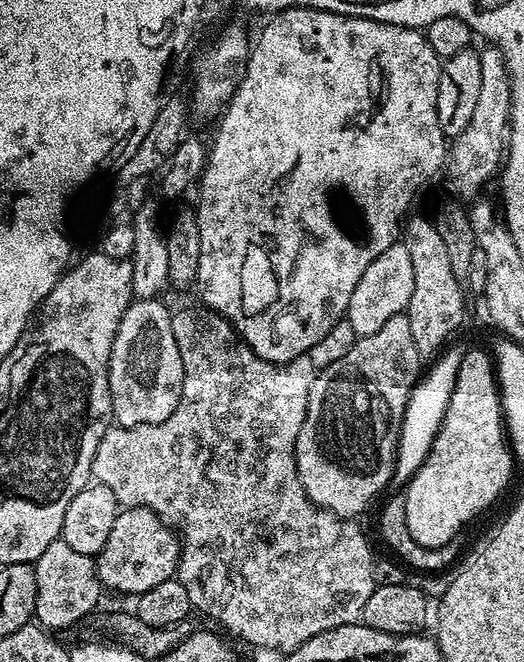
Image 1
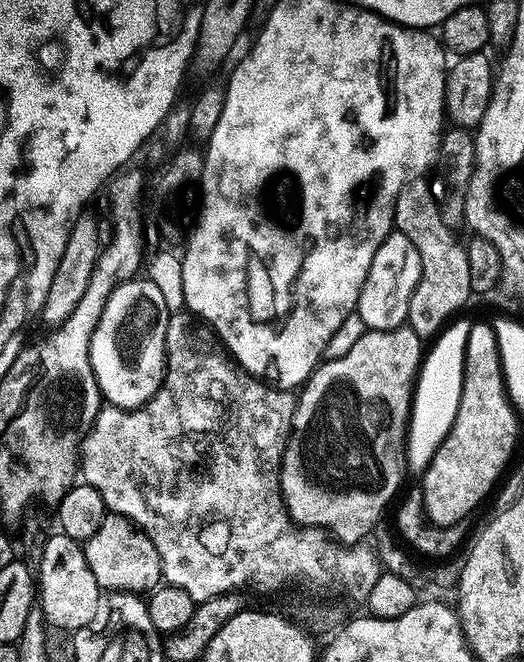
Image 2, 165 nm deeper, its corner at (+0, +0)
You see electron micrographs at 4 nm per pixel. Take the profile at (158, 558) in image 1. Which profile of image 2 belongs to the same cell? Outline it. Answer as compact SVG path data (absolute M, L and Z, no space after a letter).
M108 512L102 518L102 526L98 526L90 539L83 541L82 547L94 578L101 589L109 593L147 594L161 583L160 559L158 550L154 550L154 542L150 542L148 535L132 521L116 512Z

